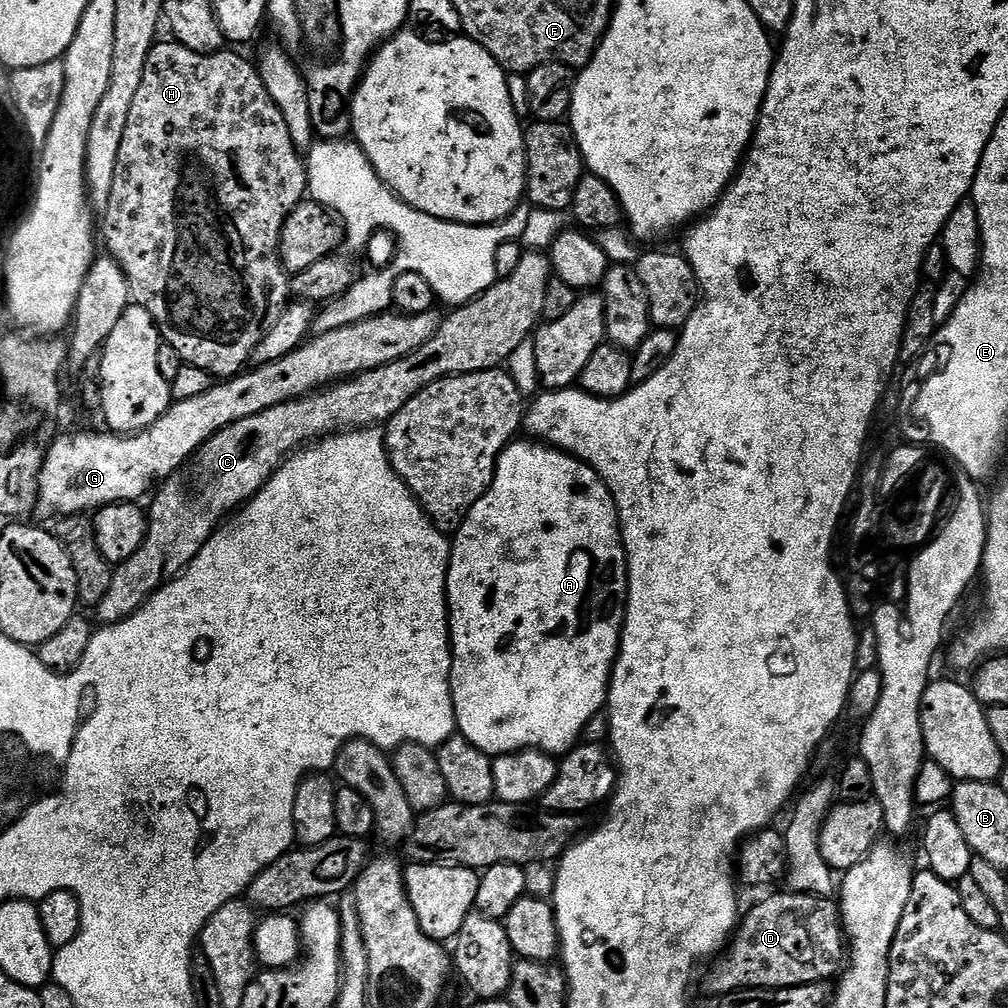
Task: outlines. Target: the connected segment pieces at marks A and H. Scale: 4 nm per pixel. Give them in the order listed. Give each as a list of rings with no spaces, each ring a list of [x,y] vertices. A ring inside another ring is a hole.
[[[513,442],[501,452],[500,459],[496,462],[496,477],[492,479],[488,493],[473,506],[468,517],[460,523],[460,528],[450,540],[452,561],[448,563],[448,627],[452,646],[452,701],[456,711],[456,727],[459,735],[466,737],[471,744],[478,746],[489,756],[495,758],[506,756],[510,752],[535,750],[547,752],[549,756],[560,758],[577,747],[587,723],[605,707],[608,698],[608,684],[612,680],[612,666],[616,663],[616,655],[620,652],[620,635],[624,632],[624,613],[628,611],[628,555],[624,549],[624,535],[620,532],[620,511],[616,509],[612,492],[604,483],[603,478],[590,465],[583,464],[582,461],[574,456],[569,456],[566,452],[559,451],[551,446],[545,446],[540,442],[528,442],[532,444],[520,443]]]
[[[157,42],[152,47],[150,58],[146,62],[146,74],[142,74],[142,86],[138,86],[138,94],[134,94],[134,106],[130,106],[130,119],[126,121],[126,134],[122,134],[122,150],[118,150],[118,166],[114,170],[114,190],[110,190],[110,202],[106,206],[106,210],[102,213],[104,220],[104,240],[102,236],[102,244],[108,247],[107,255],[118,262],[118,266],[126,274],[128,282],[128,294],[131,303],[137,308],[145,308],[150,314],[150,318],[158,329],[158,335],[165,345],[168,344],[181,356],[184,364],[193,364],[202,370],[206,370],[213,378],[231,378],[239,376],[245,371],[246,365],[251,361],[254,350],[262,342],[262,338],[268,333],[269,325],[278,322],[278,318],[284,313],[290,303],[290,276],[284,270],[284,263],[280,261],[280,235],[282,234],[282,226],[286,222],[288,215],[296,209],[297,204],[305,199],[308,192],[308,170],[305,161],[302,159],[301,153],[294,146],[294,142],[290,142],[290,130],[286,130],[286,122],[282,119],[282,114],[278,110],[278,106],[274,106],[274,102],[270,98],[270,94],[266,90],[266,86],[262,82],[257,65],[252,64],[248,60],[243,60],[236,50],[221,50],[211,54],[201,54],[190,50],[186,46],[175,42]]]

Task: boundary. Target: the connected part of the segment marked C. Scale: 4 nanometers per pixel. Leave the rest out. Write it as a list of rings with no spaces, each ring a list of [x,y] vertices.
[[[540,250],[525,251],[522,262],[518,262],[518,270],[514,270],[510,278],[497,279],[492,288],[482,293],[479,299],[449,311],[452,313],[441,319],[440,329],[406,358],[390,362],[384,368],[375,368],[372,372],[362,372],[359,376],[345,379],[327,390],[301,396],[299,400],[270,406],[270,410],[262,410],[262,414],[250,414],[250,418],[242,418],[218,430],[218,434],[214,434],[200,447],[200,481],[197,482],[196,489],[188,488],[187,482],[180,480],[181,478],[173,478],[159,485],[158,491],[151,497],[152,505],[147,505],[146,508],[146,538],[142,546],[138,546],[138,554],[134,554],[134,558],[113,567],[110,591],[107,592],[106,598],[102,598],[102,602],[96,605],[95,619],[100,619],[99,623],[104,626],[122,622],[128,616],[134,615],[157,590],[181,576],[190,566],[190,562],[198,558],[202,546],[206,546],[212,533],[221,527],[220,519],[227,512],[235,513],[248,501],[253,500],[260,493],[260,487],[284,465],[293,452],[313,442],[319,442],[326,436],[383,425],[391,420],[394,414],[398,414],[398,410],[402,410],[402,406],[406,406],[406,402],[410,402],[410,398],[414,398],[423,388],[445,380],[448,376],[499,369],[503,365],[500,363],[510,359],[523,346],[524,339],[528,335],[529,339],[537,331],[541,323],[540,315],[548,304],[548,283],[553,283],[553,280],[551,259]]]

